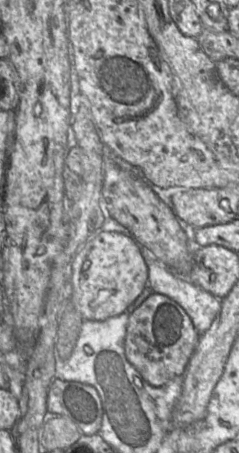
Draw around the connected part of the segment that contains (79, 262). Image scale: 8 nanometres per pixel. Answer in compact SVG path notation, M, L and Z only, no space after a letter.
M99 232L72 261L71 302L84 320L104 321L126 312L148 284L148 266L136 238L119 232Z

